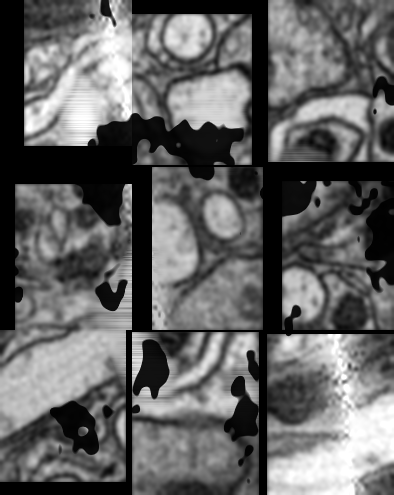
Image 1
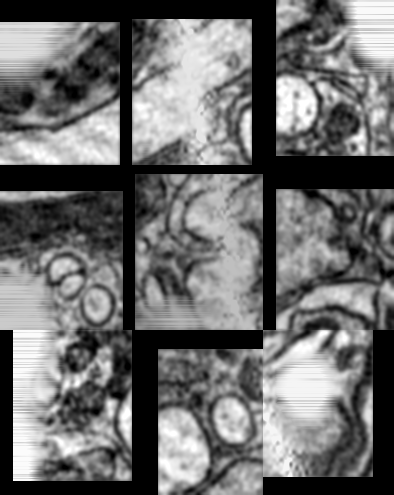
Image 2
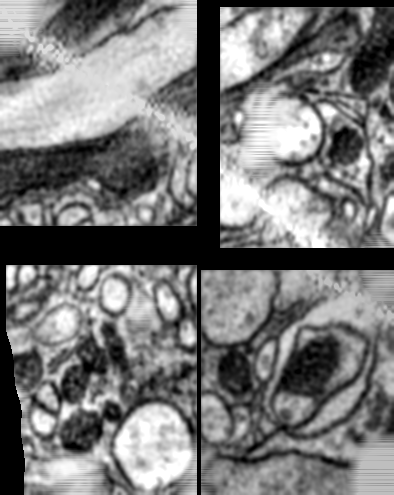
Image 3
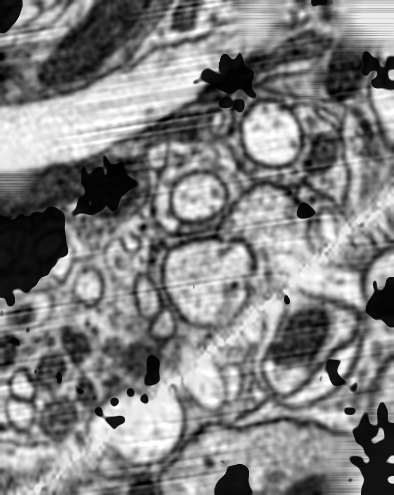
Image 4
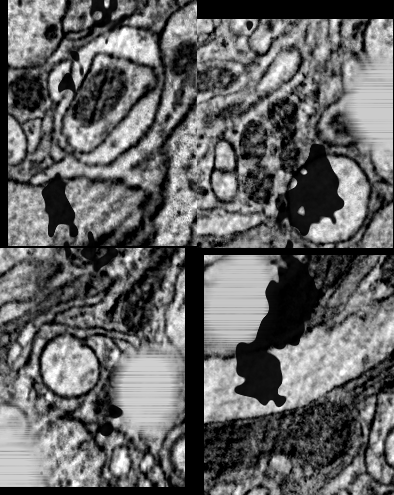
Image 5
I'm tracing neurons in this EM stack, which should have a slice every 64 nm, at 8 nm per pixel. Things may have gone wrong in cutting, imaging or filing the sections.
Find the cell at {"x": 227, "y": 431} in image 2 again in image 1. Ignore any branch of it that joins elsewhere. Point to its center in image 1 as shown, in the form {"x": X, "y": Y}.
{"x": 223, "y": 218}

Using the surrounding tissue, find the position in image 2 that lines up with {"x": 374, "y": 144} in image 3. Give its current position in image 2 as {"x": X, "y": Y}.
{"x": 370, "y": 121}

